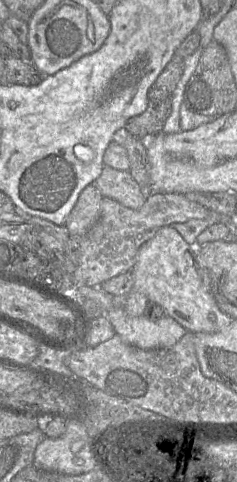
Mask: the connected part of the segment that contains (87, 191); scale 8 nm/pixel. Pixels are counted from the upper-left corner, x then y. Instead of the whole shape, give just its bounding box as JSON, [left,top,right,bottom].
[65,183,103,236]

